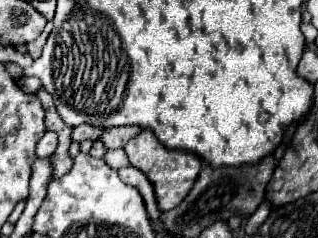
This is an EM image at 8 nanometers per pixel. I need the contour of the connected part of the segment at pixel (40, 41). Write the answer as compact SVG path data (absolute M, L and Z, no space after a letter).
M47 22L45 30L41 32L41 36L39 36L35 42L27 44L27 46L29 46L29 56L31 56L33 60L37 60L37 58L39 58L39 54L41 54L41 48L43 48L43 44L45 44L45 40L47 40L47 36L49 36L51 28L53 28L53 26L51 26L51 22Z

